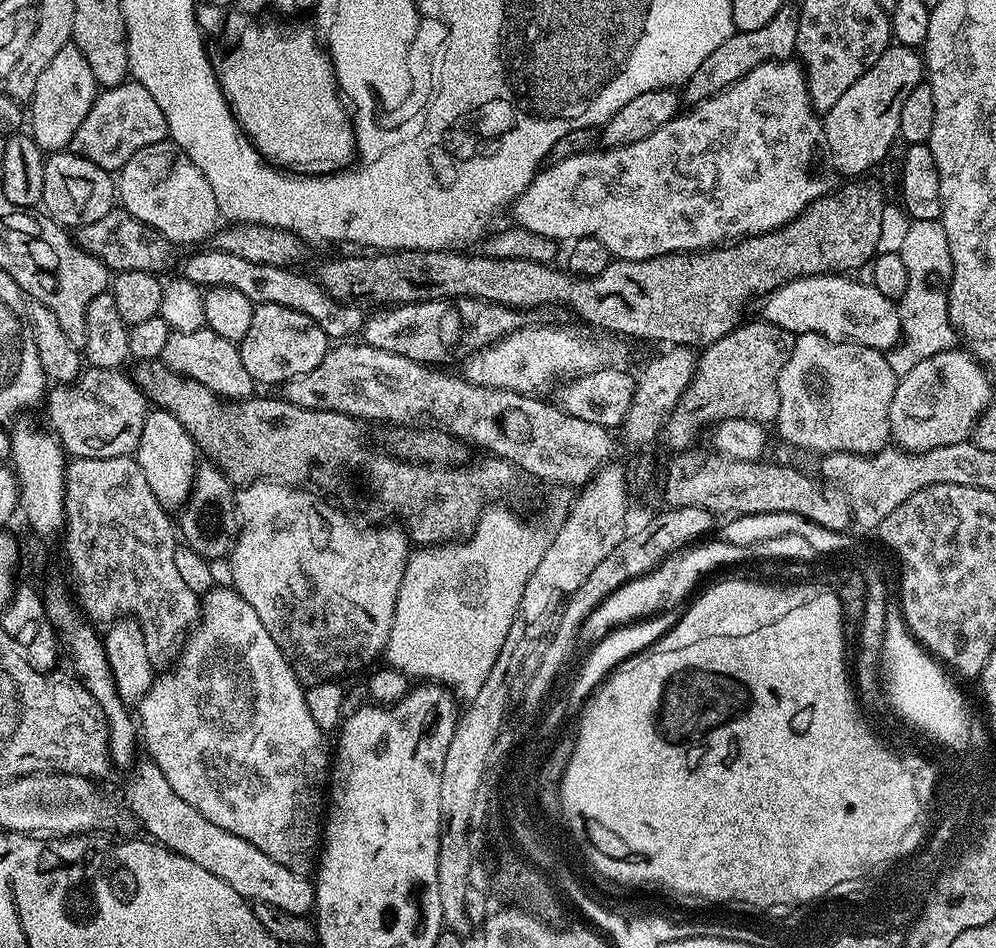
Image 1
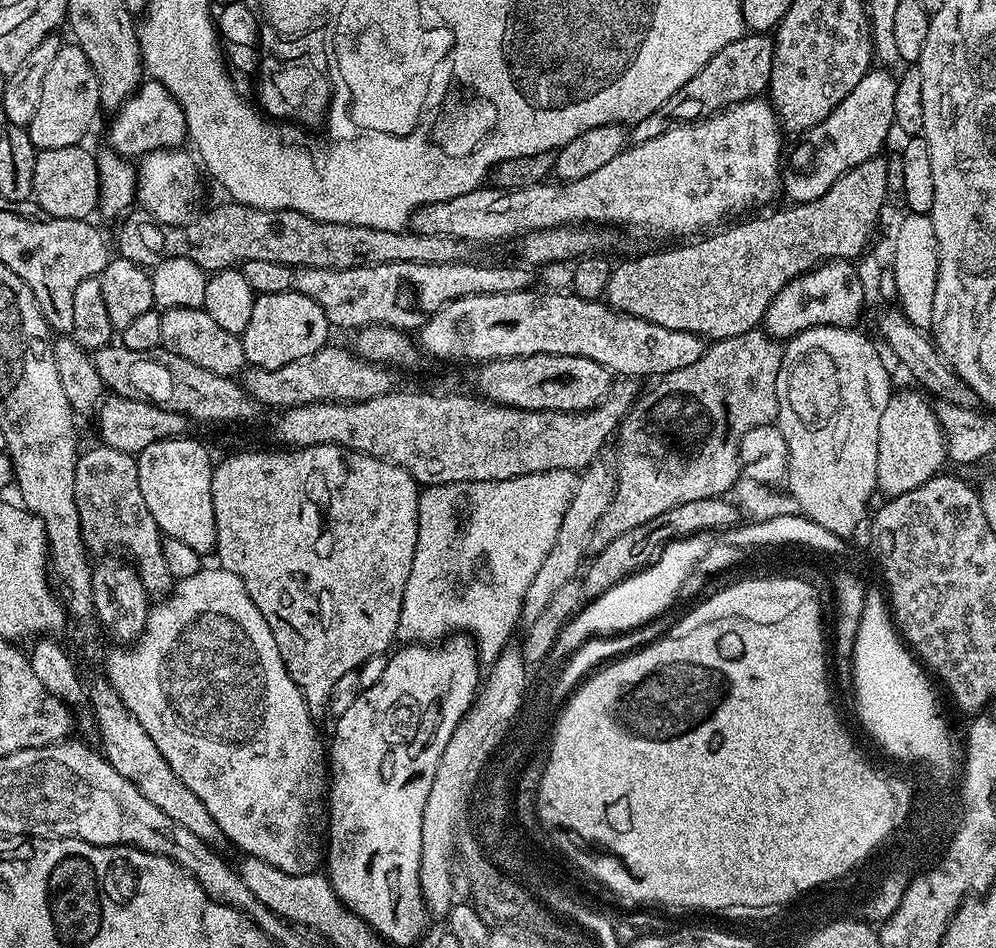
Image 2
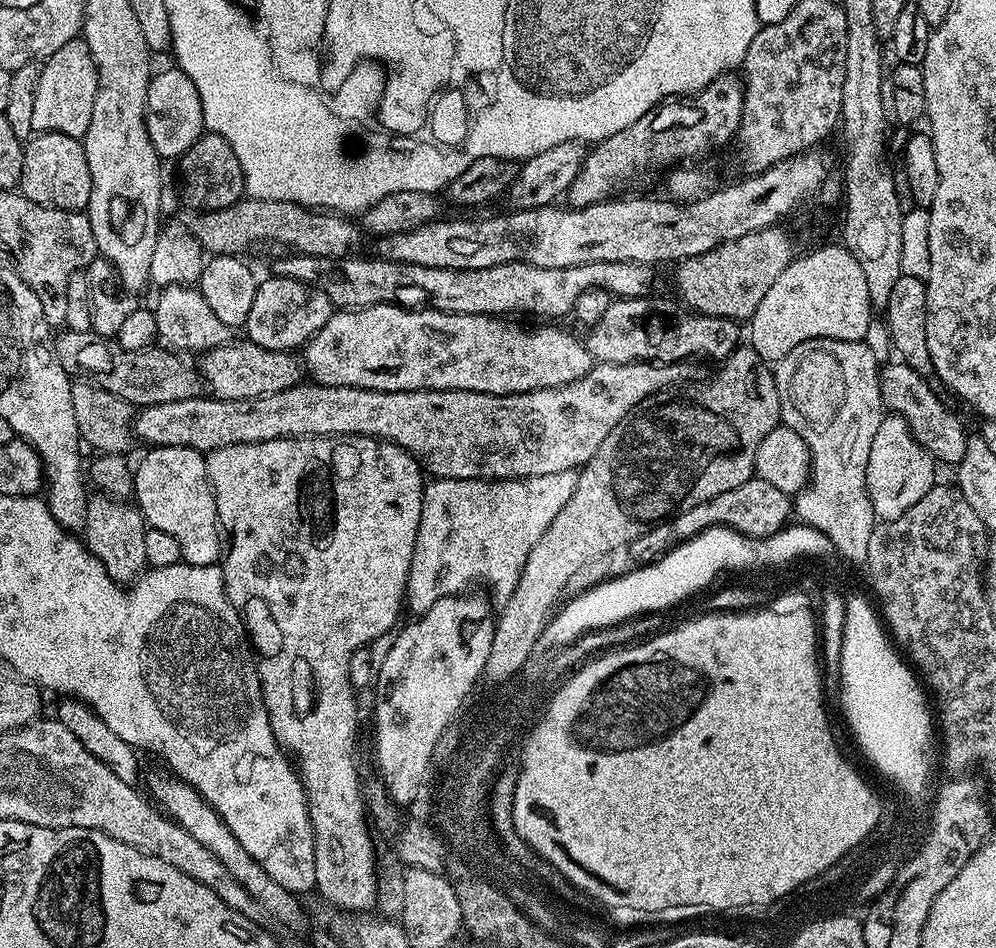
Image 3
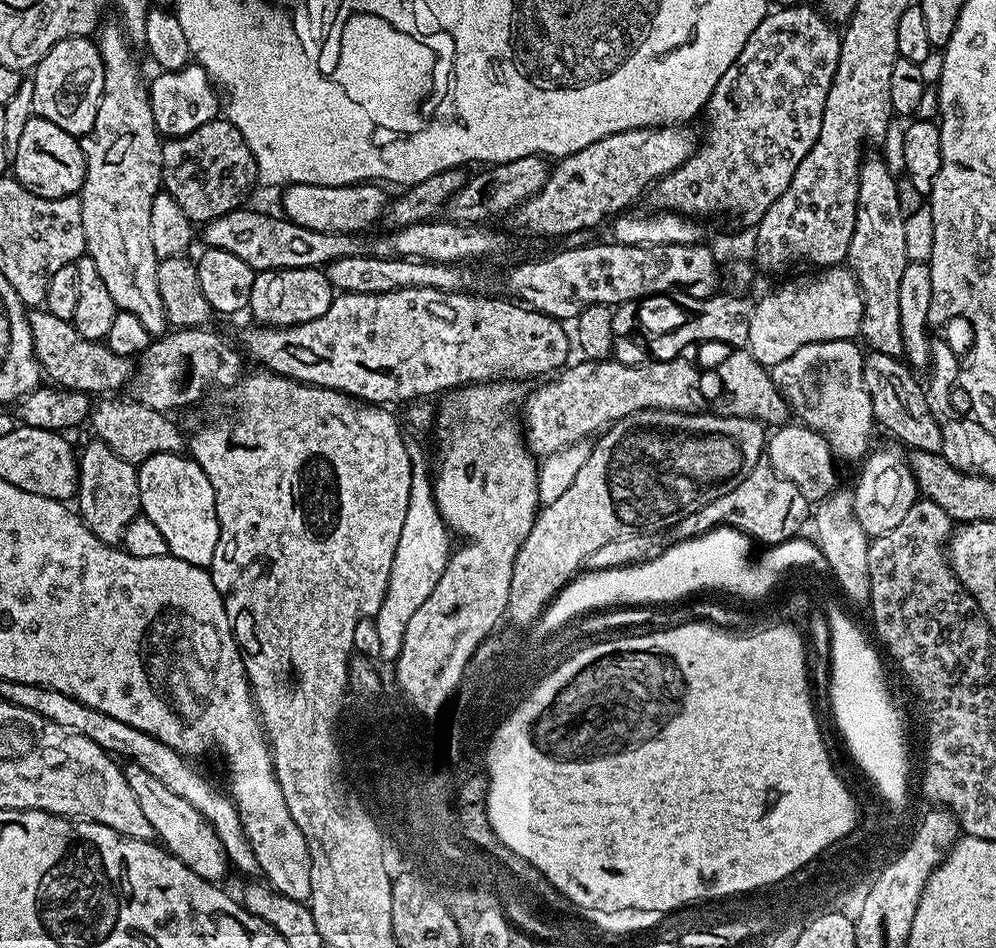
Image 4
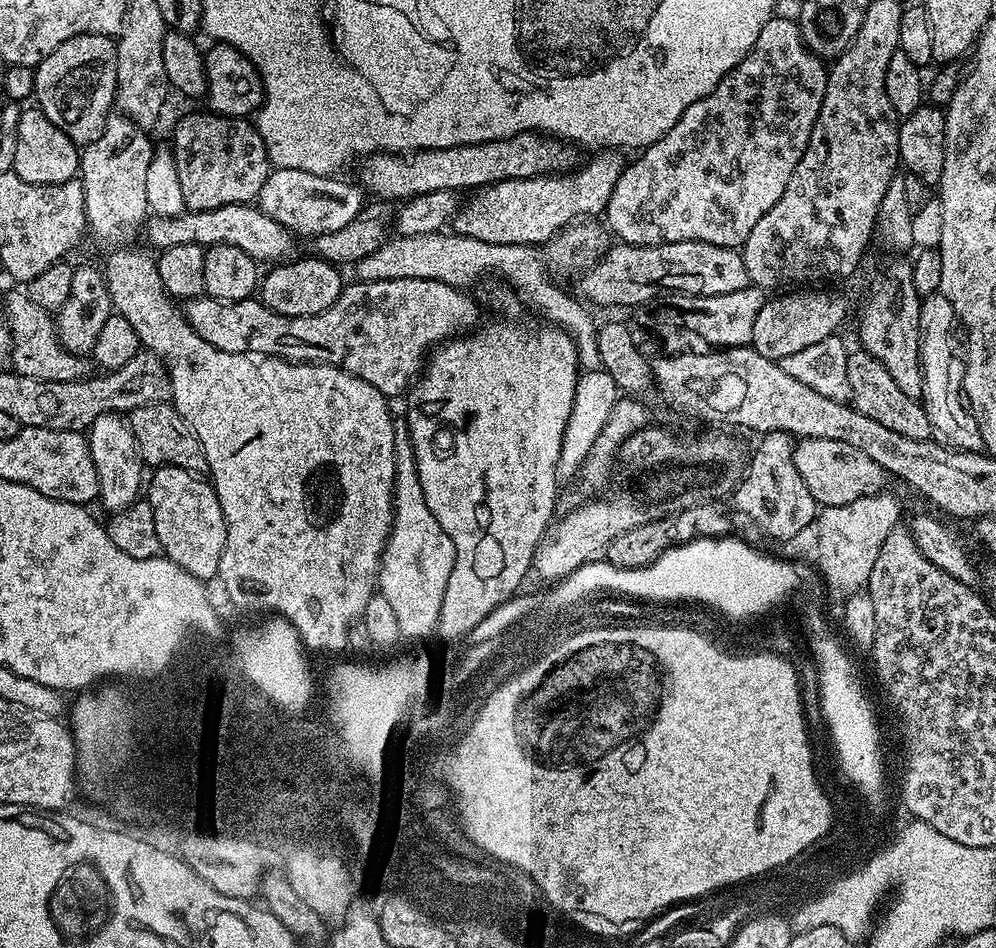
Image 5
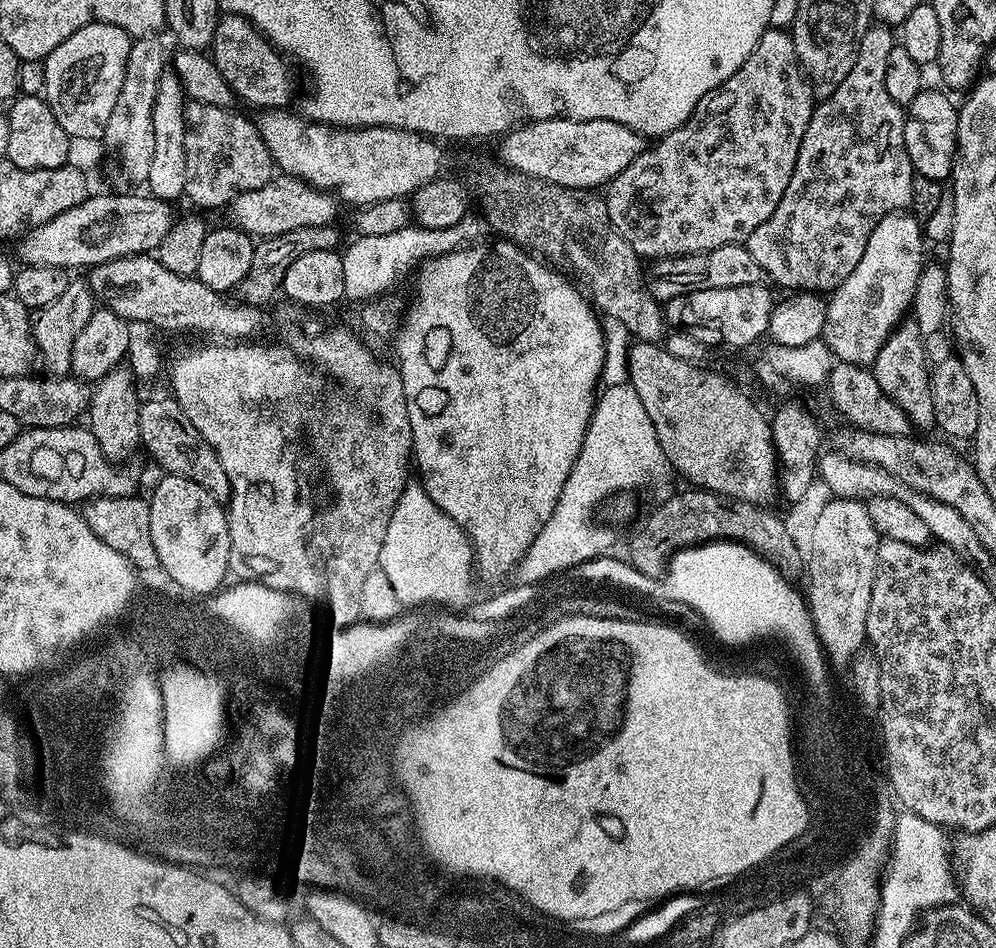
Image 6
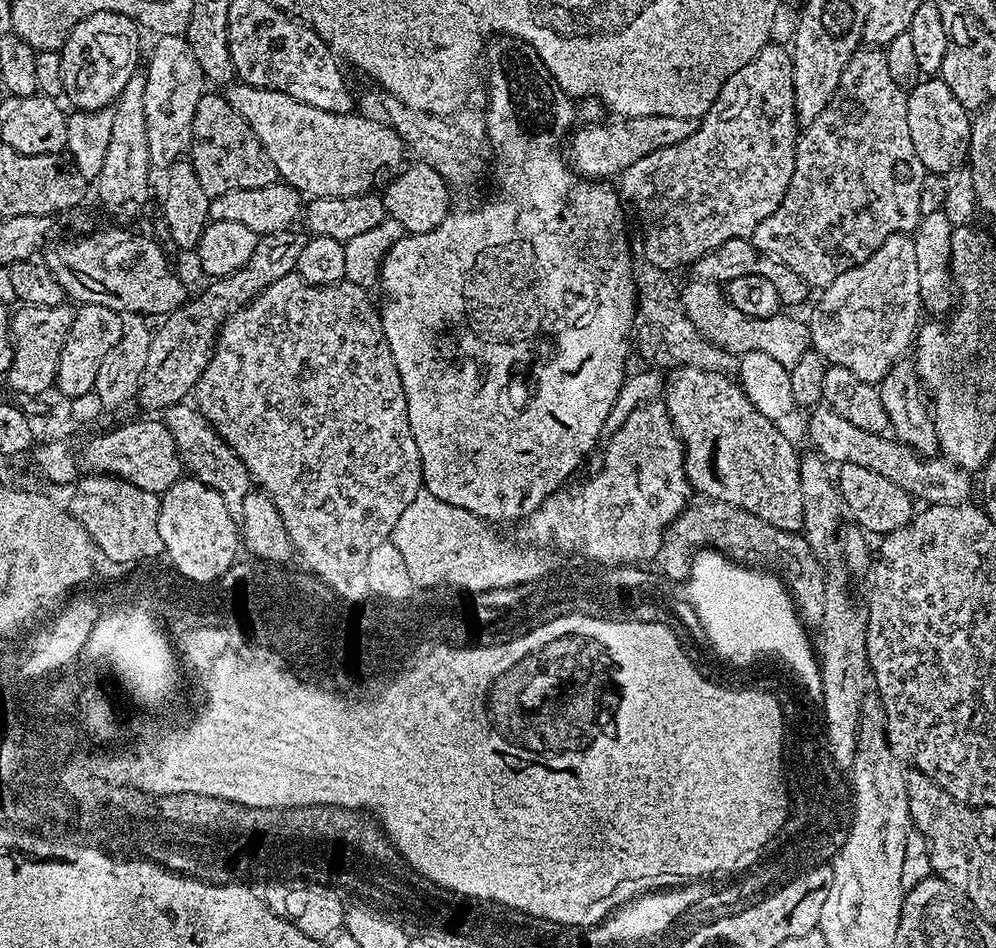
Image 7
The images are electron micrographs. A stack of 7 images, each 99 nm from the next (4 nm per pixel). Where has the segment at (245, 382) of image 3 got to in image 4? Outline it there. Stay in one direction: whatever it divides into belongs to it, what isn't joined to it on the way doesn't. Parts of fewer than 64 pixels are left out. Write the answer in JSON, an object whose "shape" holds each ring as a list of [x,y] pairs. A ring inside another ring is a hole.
{"shape":[[[208,326],[177,328],[155,337],[135,361],[127,395],[150,410],[172,414],[175,408],[184,408],[202,399],[211,388],[227,390],[240,383],[246,372],[241,349],[210,329]]]}

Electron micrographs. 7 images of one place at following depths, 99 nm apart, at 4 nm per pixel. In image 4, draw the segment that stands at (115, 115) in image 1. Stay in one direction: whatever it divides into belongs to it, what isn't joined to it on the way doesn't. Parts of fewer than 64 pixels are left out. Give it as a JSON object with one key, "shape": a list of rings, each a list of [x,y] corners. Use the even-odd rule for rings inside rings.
{"shape":[[[189,62],[174,72],[161,71],[160,76],[150,80],[148,101],[152,104],[152,113],[156,130],[161,137],[171,138],[190,134],[200,126],[217,119],[222,112],[222,100],[218,89],[212,83],[201,64]]]}

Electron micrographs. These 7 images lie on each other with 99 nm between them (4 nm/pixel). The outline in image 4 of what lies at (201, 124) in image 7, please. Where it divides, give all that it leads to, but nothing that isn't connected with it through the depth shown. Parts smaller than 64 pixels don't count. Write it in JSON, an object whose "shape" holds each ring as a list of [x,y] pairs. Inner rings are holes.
{"shape":[[[226,118],[211,120],[205,126],[191,131],[190,134],[171,137],[161,145],[161,148],[163,191],[169,192],[174,202],[182,206],[182,214],[186,214],[186,218],[191,220],[193,225],[203,226],[209,220],[218,218],[227,212],[233,212],[247,201],[244,199],[251,194],[252,187],[257,187],[258,174],[254,156],[242,137],[241,131]]]}

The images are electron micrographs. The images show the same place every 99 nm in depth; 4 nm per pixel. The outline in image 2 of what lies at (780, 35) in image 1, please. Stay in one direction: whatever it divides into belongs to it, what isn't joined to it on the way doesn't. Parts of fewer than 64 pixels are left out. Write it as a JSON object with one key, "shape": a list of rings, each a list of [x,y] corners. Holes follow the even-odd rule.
{"shape":[[[745,34],[730,42],[730,46],[722,46],[722,50],[718,50],[718,54],[714,54],[714,58],[710,58],[710,62],[706,62],[706,66],[702,66],[702,70],[694,74],[694,78],[686,82],[686,86],[682,86],[682,90],[678,90],[665,104],[658,106],[656,112],[651,112],[631,125],[631,139],[641,144],[650,138],[658,138],[658,134],[669,128],[670,121],[695,122],[714,115],[721,108],[729,108],[731,104],[759,97],[770,82],[773,43],[773,37],[768,34]]]}

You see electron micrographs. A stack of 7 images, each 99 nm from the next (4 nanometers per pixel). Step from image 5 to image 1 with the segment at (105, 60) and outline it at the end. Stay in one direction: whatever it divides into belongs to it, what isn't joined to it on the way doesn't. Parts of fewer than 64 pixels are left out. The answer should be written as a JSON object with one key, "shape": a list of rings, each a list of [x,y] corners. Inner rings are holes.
{"shape":[[[73,43],[62,46],[38,77],[38,86],[30,101],[30,135],[40,151],[45,154],[65,151],[71,145],[74,134],[78,134],[78,126],[82,126],[86,114],[90,114],[90,106],[94,106],[97,95],[94,70],[90,70],[90,62],[82,58],[82,50]]]}

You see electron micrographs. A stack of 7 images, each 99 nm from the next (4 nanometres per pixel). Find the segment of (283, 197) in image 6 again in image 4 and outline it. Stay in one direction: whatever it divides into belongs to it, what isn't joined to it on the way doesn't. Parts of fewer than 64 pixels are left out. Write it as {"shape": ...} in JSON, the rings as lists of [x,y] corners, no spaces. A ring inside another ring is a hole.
{"shape":[[[376,182],[366,184],[347,184],[346,186],[310,186],[309,184],[290,184],[283,189],[283,215],[293,220],[298,226],[306,226],[306,230],[319,232],[347,232],[360,234],[376,219],[385,215],[390,203],[390,196],[383,192]]]}

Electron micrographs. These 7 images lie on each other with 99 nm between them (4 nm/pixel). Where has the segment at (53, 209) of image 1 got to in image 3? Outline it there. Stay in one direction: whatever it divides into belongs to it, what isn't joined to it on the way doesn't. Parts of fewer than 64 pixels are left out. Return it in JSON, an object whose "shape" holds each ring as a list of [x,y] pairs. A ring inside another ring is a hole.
{"shape":[[[37,132],[25,143],[22,178],[18,189],[21,196],[42,206],[78,212],[87,209],[91,189],[86,150],[77,137],[57,132]]]}

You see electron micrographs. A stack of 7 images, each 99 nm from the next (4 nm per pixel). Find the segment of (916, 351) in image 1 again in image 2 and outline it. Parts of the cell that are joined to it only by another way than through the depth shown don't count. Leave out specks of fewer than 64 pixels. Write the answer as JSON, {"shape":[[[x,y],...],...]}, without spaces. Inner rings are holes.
{"shape":[[[908,214],[896,232],[896,245],[892,248],[890,273],[897,287],[899,311],[916,328],[928,330],[932,327],[934,286],[938,278],[938,238],[934,238],[932,217],[928,214]]]}

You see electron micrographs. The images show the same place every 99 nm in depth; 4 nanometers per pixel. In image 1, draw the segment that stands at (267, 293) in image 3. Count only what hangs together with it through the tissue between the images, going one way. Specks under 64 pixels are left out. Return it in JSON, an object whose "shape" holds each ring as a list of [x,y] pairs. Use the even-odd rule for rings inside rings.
{"shape":[[[257,304],[250,330],[246,330],[246,338],[240,340],[238,347],[242,366],[246,366],[246,374],[250,374],[257,385],[283,386],[302,374],[310,374],[310,370],[314,370],[314,366],[318,366],[328,353],[330,341],[314,318],[298,314],[298,310],[290,310],[290,306]]]}

